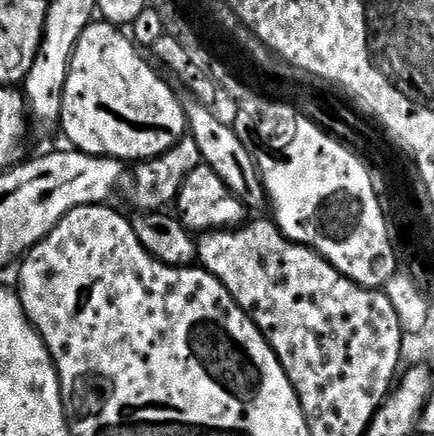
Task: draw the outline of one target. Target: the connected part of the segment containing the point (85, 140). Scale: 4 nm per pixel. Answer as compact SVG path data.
M93 22L82 38L78 38L78 46L70 62L70 74L66 78L59 127L64 128L64 136L75 151L91 156L112 156L121 162L147 162L180 141L189 127L189 117L184 114L175 90L159 76L161 73L151 63L148 65L144 61L145 53L122 33L115 24Z

